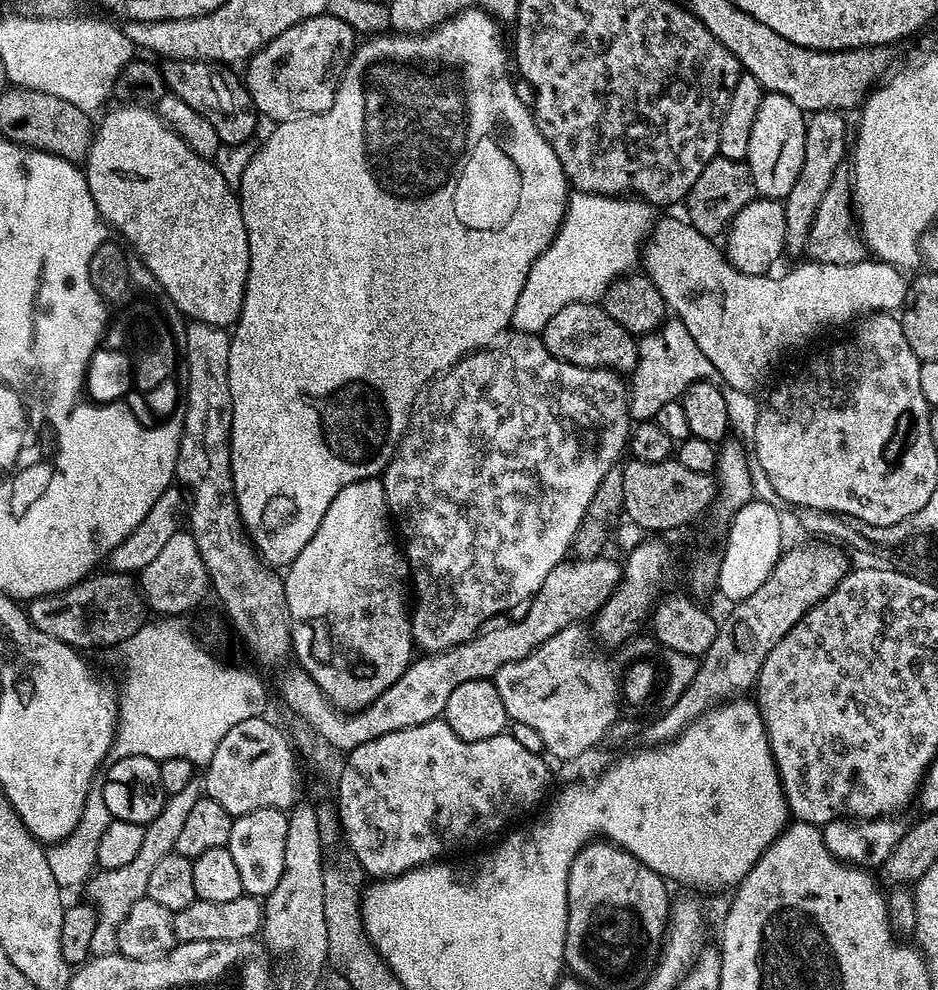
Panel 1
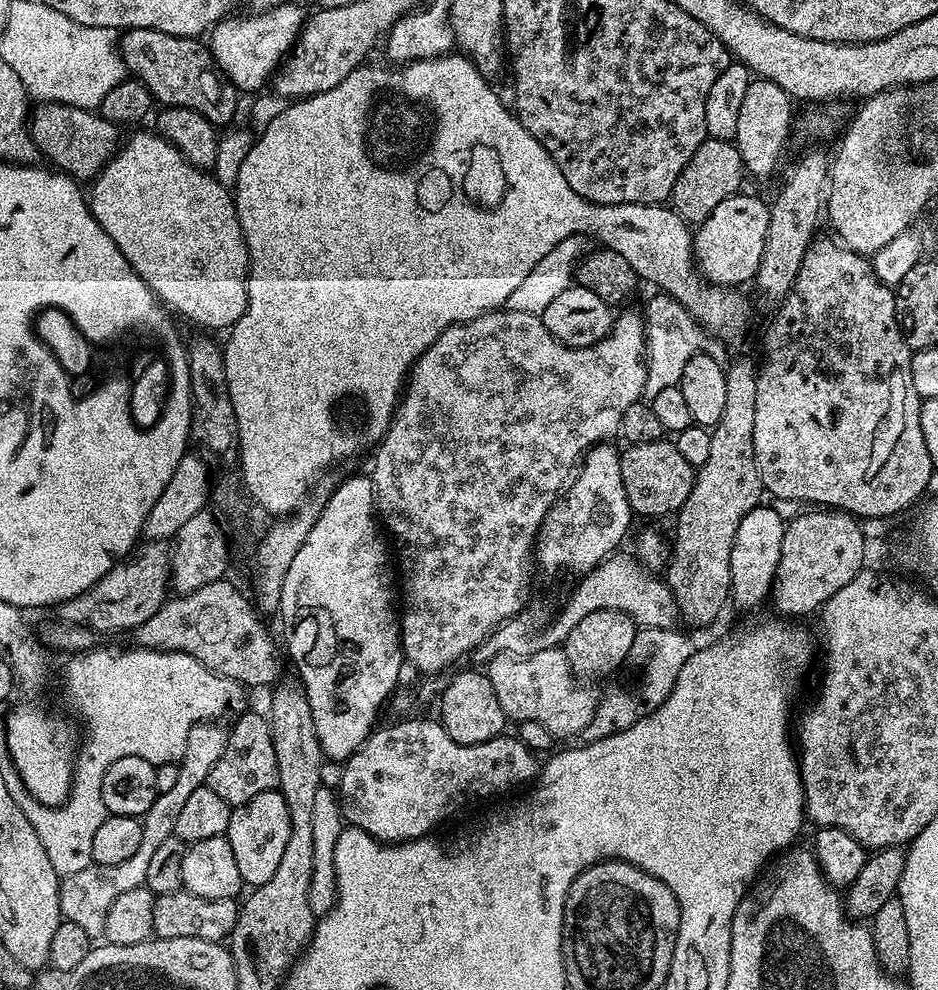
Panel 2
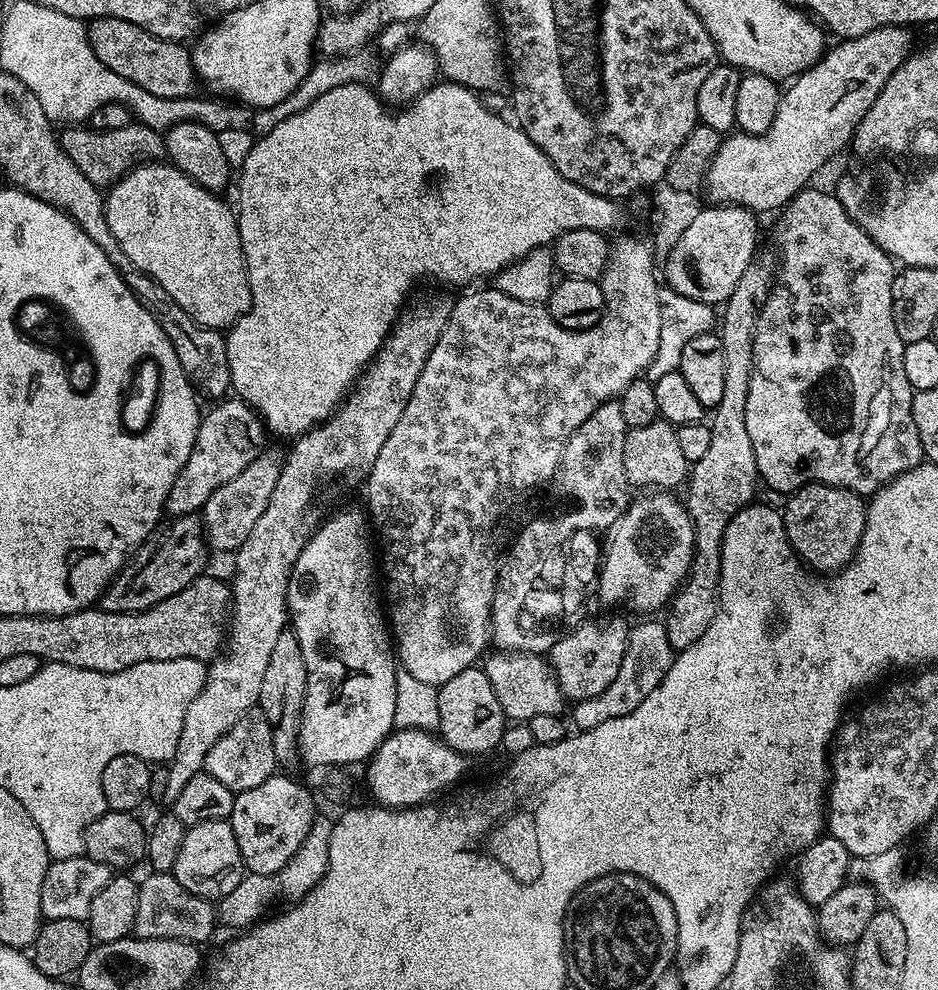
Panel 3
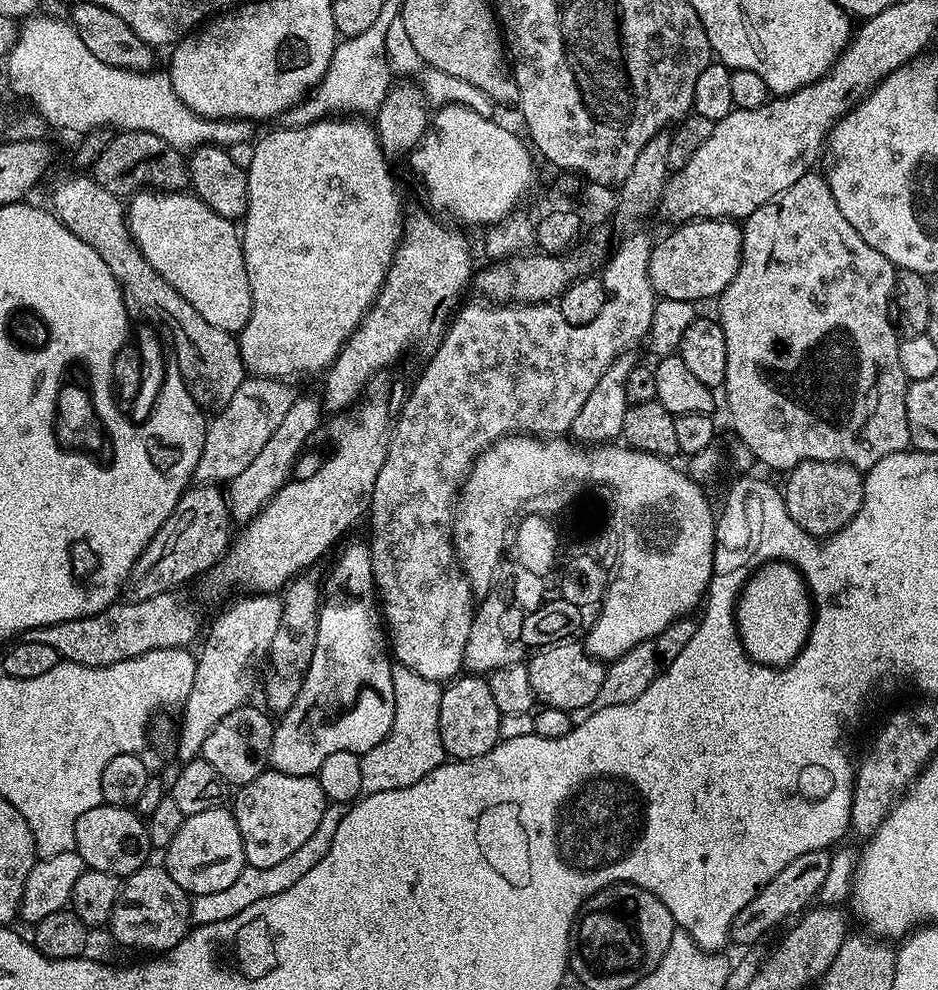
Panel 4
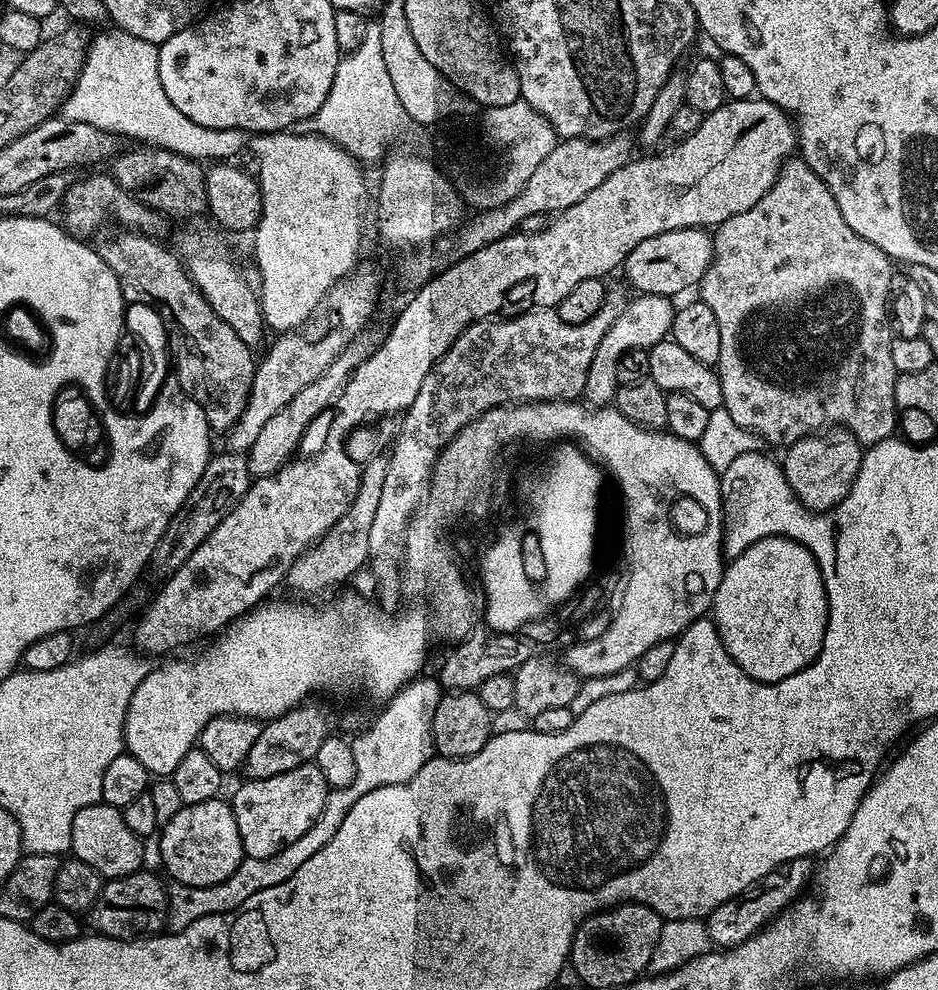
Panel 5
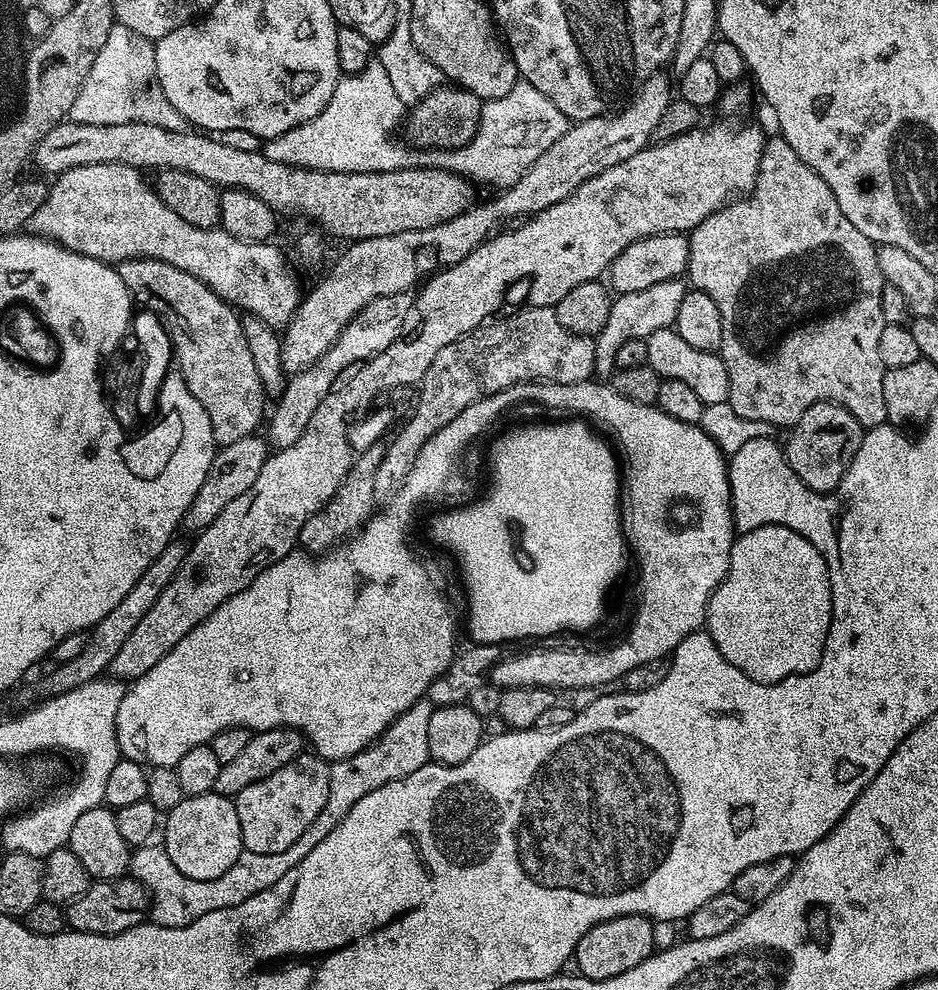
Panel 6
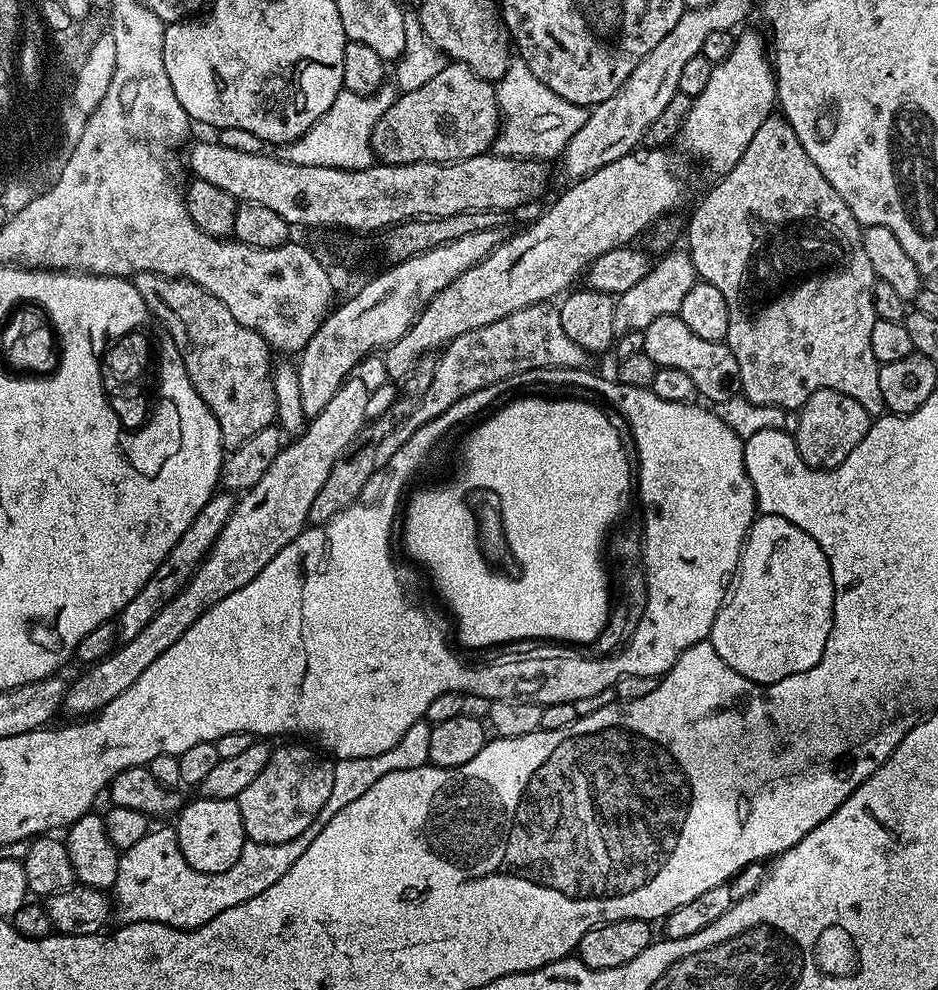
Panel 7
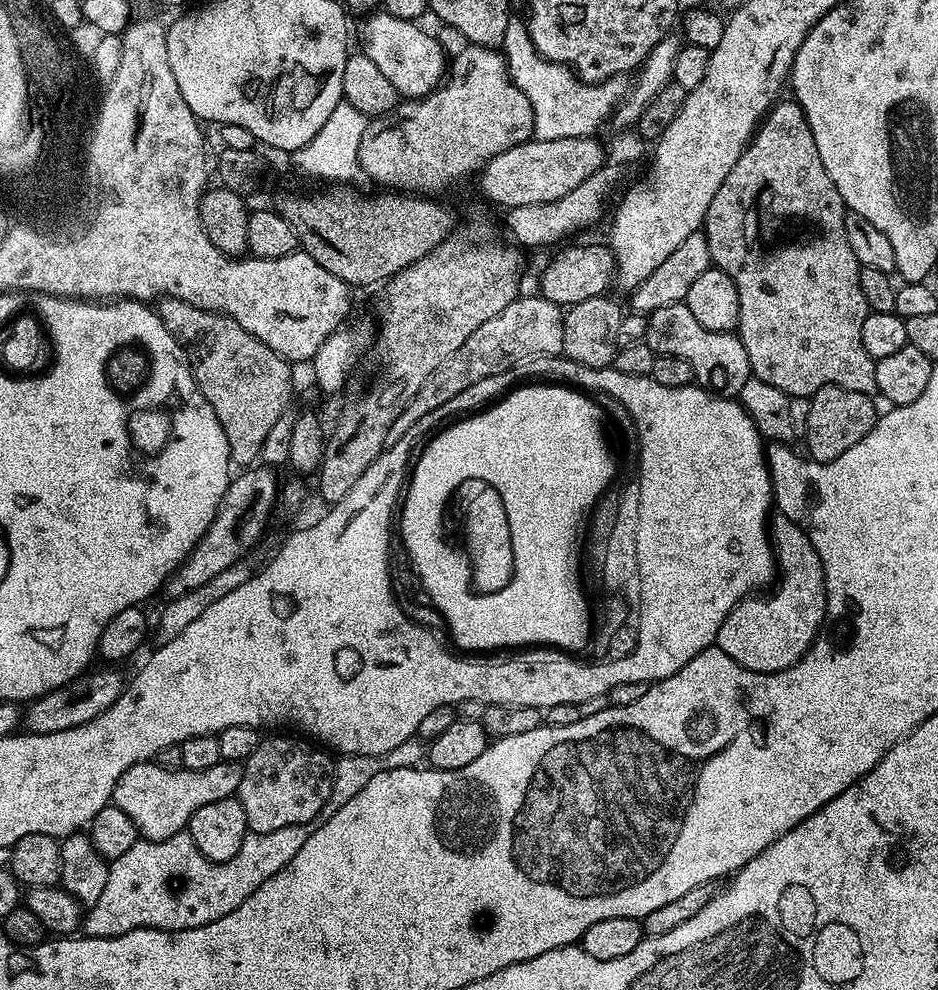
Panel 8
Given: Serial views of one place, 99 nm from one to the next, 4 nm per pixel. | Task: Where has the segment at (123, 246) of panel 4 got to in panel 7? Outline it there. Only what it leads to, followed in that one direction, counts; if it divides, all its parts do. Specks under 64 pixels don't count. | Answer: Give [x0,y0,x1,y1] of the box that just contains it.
[134,272,276,450]

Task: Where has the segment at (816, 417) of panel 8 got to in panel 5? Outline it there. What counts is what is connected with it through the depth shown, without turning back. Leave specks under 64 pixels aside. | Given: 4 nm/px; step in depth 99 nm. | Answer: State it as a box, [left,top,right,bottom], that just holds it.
[782,426,862,512]

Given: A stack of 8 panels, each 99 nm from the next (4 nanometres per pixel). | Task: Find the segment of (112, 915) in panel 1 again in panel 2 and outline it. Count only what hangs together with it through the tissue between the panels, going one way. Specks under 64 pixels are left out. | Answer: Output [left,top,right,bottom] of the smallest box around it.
[60,722,228,937]

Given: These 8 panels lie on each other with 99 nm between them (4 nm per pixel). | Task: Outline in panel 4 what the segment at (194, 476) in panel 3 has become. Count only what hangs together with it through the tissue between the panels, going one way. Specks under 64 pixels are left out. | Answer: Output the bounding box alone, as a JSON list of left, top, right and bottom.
[195,375,298,485]

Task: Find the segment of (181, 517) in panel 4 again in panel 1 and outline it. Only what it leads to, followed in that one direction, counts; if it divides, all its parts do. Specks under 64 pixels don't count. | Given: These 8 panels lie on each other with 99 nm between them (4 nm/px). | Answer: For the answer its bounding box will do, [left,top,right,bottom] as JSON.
[26,570,146,649]

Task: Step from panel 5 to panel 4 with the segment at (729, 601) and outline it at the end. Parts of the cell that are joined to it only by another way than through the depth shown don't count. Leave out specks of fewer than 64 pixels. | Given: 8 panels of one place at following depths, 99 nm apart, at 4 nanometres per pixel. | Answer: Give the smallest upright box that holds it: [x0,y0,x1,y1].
[736,561,815,665]

